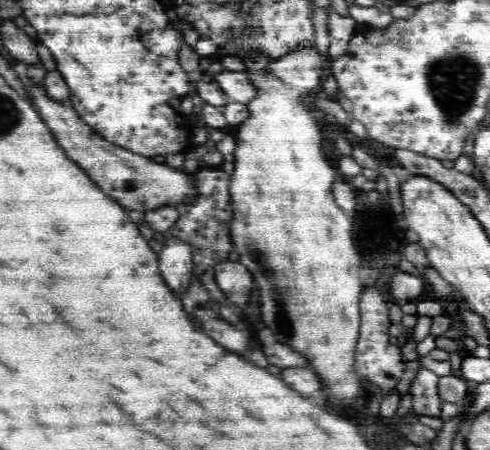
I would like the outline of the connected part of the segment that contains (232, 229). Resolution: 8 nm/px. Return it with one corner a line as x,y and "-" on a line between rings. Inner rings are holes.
248,55
247,58
241,60
244,63
244,70
247,76
251,78
253,84
257,84
259,88
259,96
255,96
249,102
249,120
242,122
239,128
239,136
235,139
237,148
235,151
235,171
231,175
228,192
232,199
231,205
231,222
229,222
229,235
231,242
235,246
235,252
239,254
239,263
245,264
249,268
249,272
253,272
253,280
255,284
259,284
259,290
263,294
261,298
261,316
263,322
273,330
275,338
279,342
283,342
285,346
291,346
295,352
301,352
307,356
307,360
311,362
313,370
317,372
317,376
321,378
323,384
323,392
327,396
327,402
333,404
337,410
345,410
359,394
361,390
361,382
359,382
359,370
356,368
356,344
360,338
361,324
361,292
364,288
362,284
361,260
357,250
353,248
353,240
351,240
352,218
345,211
341,210
335,203
333,198
331,185
339,176
338,170
331,167
328,159
321,150
322,135
317,122
313,119
311,111
314,109
311,103
307,102
305,93
300,92
296,87
287,82
283,82
280,78
273,76
268,72
268,64
273,63
273,59
266,59
263,55

